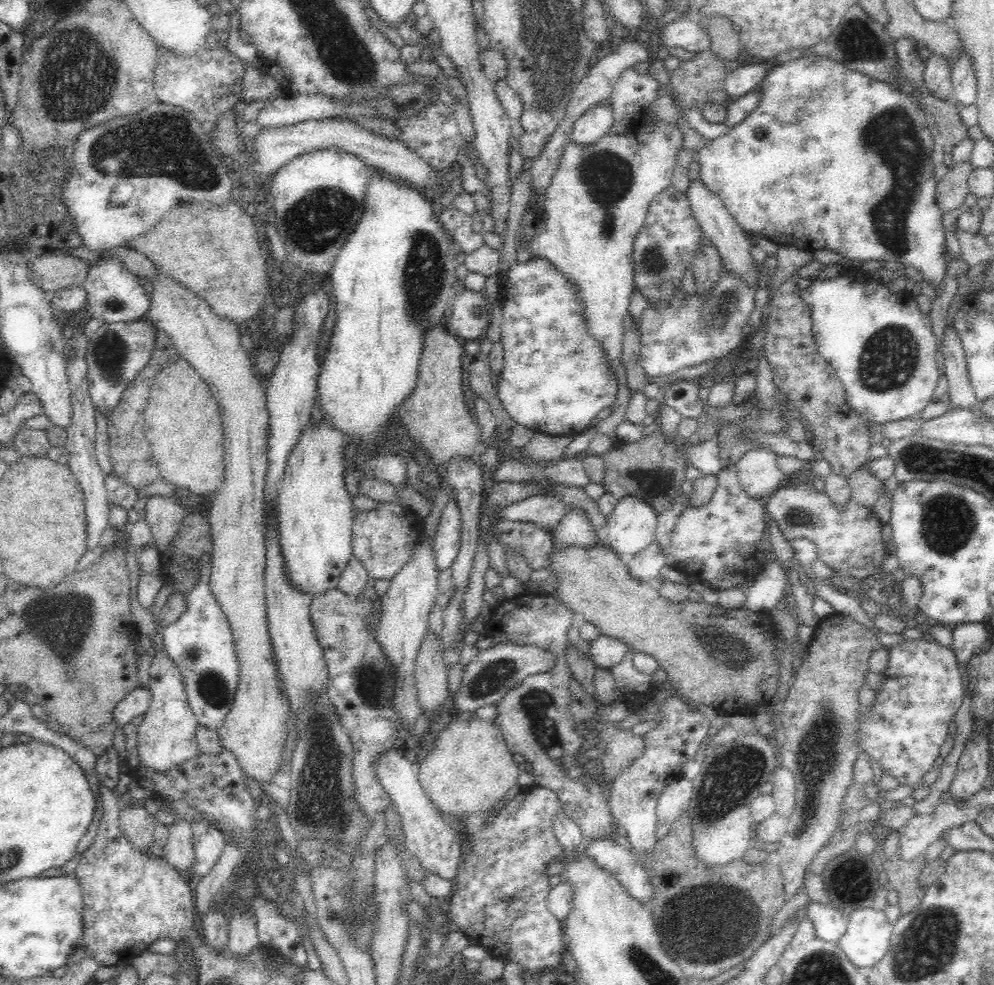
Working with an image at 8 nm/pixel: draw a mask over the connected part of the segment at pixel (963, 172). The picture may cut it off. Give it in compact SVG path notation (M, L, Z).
M968 161L951 166L948 172L937 182L935 199L942 213L952 213L965 207L965 198L969 194L968 175L974 170Z

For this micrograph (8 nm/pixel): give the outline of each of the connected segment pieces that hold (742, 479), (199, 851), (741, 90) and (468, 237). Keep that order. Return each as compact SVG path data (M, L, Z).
M769 448L746 452L736 462L736 477L740 487L752 498L765 501L775 490L784 486L784 473L778 467L778 455Z
M206 820L192 823L193 853L195 854L188 876L193 880L206 877L222 854L226 835Z
M746 62L745 66L740 66L727 74L724 92L729 100L744 96L748 92L758 90L766 76L767 70L763 63Z
M454 204L442 210L437 216L437 221L453 236L457 253L460 256L472 252L484 244L482 233L472 231L472 220L474 220L474 215L456 209Z

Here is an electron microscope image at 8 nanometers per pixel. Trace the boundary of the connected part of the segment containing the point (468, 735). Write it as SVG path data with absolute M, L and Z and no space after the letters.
M467 713L454 714L451 722L434 740L431 739L430 746L420 758L418 781L432 805L445 817L450 815L458 820L477 813L488 813L517 784L520 774L513 756L498 725L480 720L475 713L472 718Z

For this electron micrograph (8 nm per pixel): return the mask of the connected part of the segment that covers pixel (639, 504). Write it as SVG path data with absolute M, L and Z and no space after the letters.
M624 496L607 517L608 545L627 561L653 544L658 514L643 500Z

